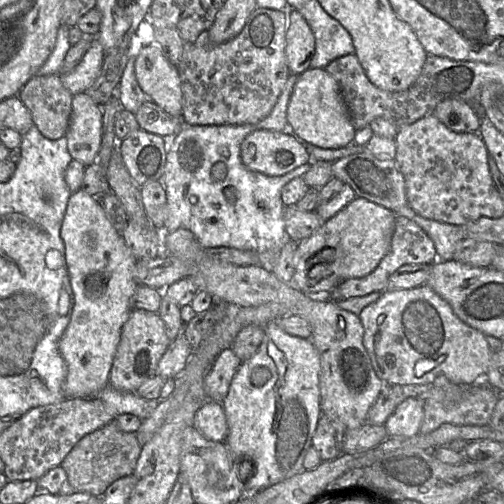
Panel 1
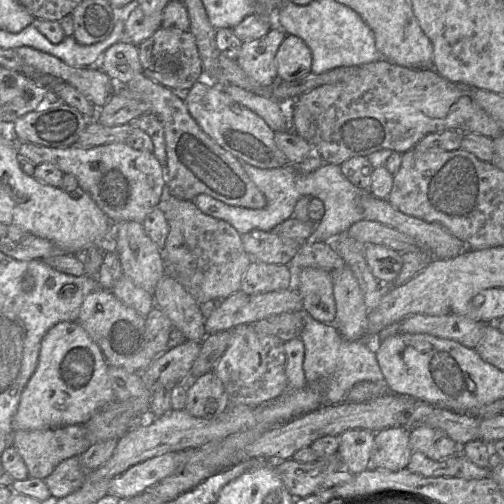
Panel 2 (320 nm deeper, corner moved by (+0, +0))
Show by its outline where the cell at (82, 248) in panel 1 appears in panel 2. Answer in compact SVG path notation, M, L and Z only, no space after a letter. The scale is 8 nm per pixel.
M77 321L54 325L41 340L38 364L22 391L13 431L84 424L96 410L115 400L108 366L100 347Z

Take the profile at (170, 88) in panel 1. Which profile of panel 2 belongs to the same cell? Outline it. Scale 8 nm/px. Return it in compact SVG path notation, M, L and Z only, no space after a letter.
M127 40L119 41L110 46L96 65L118 86L125 85L143 72L138 46Z

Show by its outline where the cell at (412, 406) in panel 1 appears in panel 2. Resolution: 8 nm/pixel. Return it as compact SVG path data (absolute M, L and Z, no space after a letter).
M404 426L388 427L374 434L370 467L398 471L407 467L412 449L410 429Z

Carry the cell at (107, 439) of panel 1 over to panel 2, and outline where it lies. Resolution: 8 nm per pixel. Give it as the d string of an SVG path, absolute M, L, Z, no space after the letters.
M72 456L61 461L44 481L53 500L58 500L82 487L88 472L81 466L79 456Z

